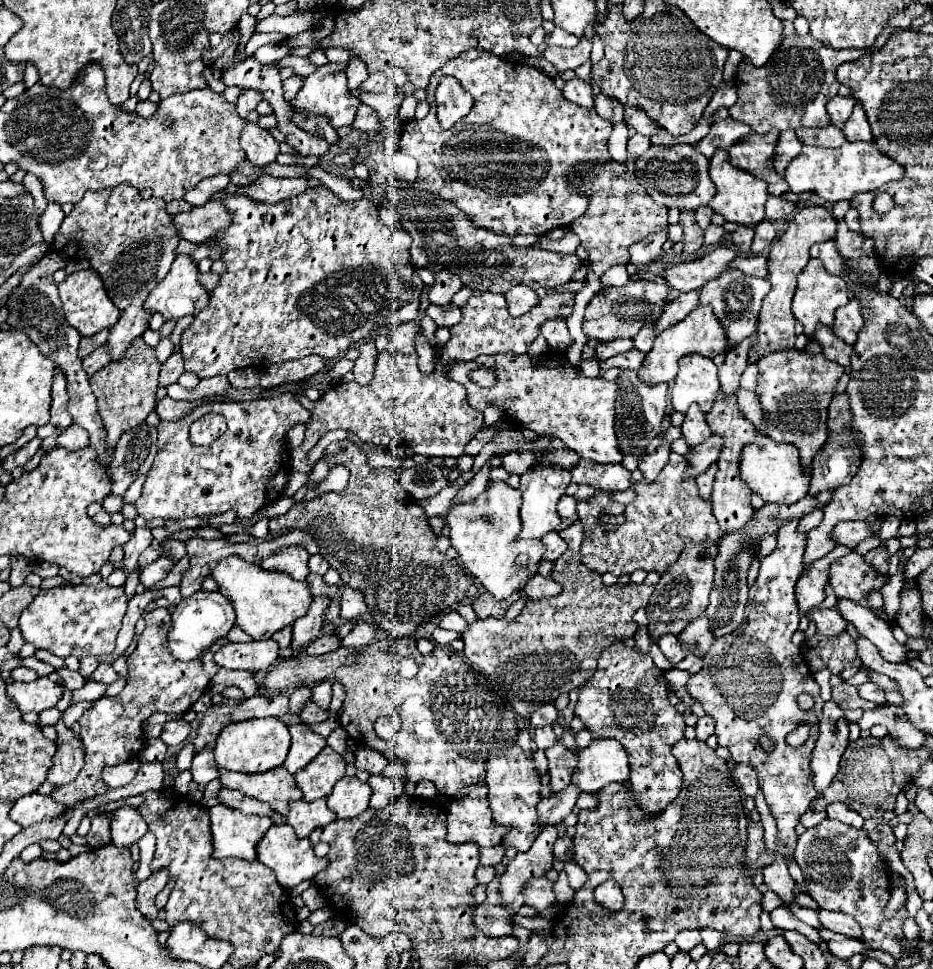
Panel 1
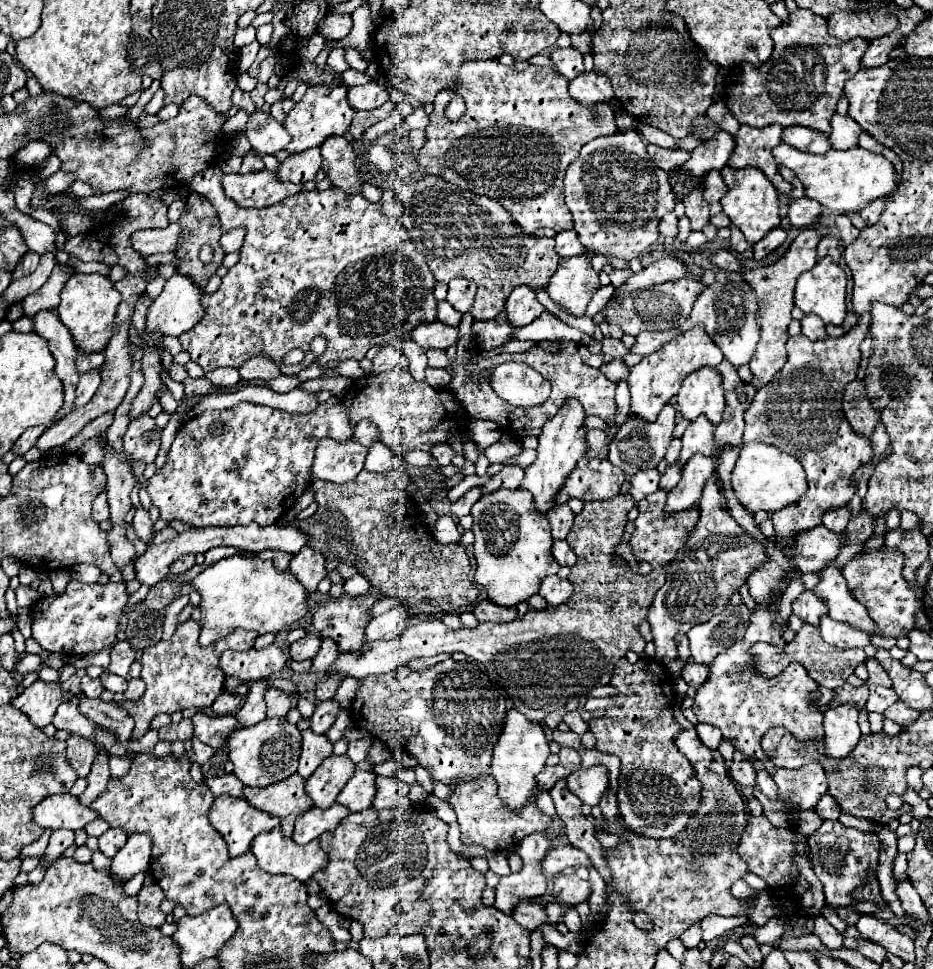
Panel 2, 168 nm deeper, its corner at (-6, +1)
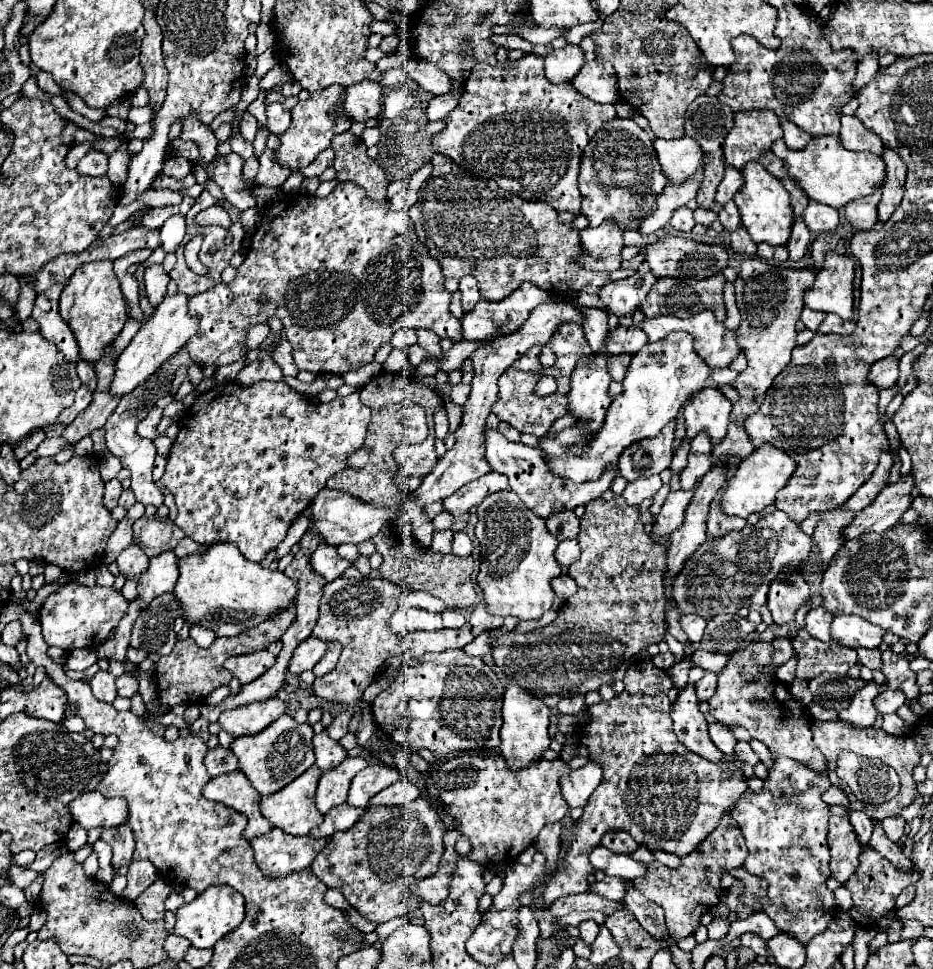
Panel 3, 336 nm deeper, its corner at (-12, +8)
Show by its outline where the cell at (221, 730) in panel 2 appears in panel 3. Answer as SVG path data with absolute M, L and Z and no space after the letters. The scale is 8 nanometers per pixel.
M268 699L264 703L250 703L244 707L236 707L230 711L224 711L220 715L220 725L224 731L228 731L234 737L242 735L256 735L264 731L278 715L286 713L286 703L282 699Z

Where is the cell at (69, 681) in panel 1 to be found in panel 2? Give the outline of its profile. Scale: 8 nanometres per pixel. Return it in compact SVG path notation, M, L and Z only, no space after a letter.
M82 676L82 692L88 696L88 698L98 698L100 692L102 692L102 684L98 678L90 678L90 676Z

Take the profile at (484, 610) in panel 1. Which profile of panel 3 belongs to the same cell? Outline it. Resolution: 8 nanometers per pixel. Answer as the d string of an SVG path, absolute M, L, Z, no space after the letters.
M480 603L478 607L472 609L472 615L470 615L470 627L472 627L472 633L474 637L484 633L484 631L492 631L492 629L498 629L502 627L502 617L494 617L486 611L486 605Z

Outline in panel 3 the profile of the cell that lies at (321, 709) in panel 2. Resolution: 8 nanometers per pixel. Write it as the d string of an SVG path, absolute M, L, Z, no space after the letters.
M350 711L338 713L338 715L332 719L330 727L326 729L328 735L330 735L334 741L340 741L340 739L348 733L348 723L350 723L350 719L352 719L352 713L350 713Z

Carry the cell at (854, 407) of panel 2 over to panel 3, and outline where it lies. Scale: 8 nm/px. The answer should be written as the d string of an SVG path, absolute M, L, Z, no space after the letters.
M890 355L890 357L886 357L886 359L880 359L880 361L874 363L874 367L870 369L870 377L874 379L874 385L876 385L878 389L888 389L888 387L896 385L898 375L900 375L898 357L894 357L894 355Z

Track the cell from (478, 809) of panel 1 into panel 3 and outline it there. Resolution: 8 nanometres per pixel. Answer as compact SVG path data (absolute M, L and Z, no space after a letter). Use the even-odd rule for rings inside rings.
M458 751L444 759L436 759L424 779L426 791L432 801L458 823L458 827L446 831L444 835L446 851L442 855L442 865L438 867L438 871L422 879L420 883L414 883L412 891L432 905L446 901L454 863L460 857L476 861L484 867L516 863L520 853L526 847L534 845L534 839L546 823L562 821L568 815L570 807L558 787L558 779L564 773L570 773L570 767L562 759L538 759L526 769L514 773L506 767L506 759L496 751ZM460 837L466 837L470 841L468 855L460 855L456 851L456 841Z

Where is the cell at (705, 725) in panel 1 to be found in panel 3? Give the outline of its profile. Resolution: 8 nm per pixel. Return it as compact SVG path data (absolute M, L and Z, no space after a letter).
M712 723L710 725L710 737L714 741L714 745L724 753L724 755L732 755L734 753L734 745L736 739L732 735L732 731L728 727L724 727L722 723Z

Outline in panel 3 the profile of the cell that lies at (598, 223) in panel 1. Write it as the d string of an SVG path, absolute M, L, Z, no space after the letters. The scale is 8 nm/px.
M620 117L608 121L586 145L578 181L582 193L582 213L590 219L592 227L608 217L616 217L616 223L622 229L634 225L652 211L654 199L666 187L666 177L662 175L662 167L658 167L648 133L632 119Z

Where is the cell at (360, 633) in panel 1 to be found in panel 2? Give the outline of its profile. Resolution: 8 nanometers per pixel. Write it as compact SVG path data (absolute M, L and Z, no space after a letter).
M396 606L382 616L376 616L366 626L366 640L388 640L396 638L408 624L408 610Z

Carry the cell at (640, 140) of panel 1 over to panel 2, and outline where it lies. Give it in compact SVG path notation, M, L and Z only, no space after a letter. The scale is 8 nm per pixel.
M648 144L648 154L656 162L656 166L666 172L678 164L684 164L690 158L690 152L686 150L664 150L656 144Z

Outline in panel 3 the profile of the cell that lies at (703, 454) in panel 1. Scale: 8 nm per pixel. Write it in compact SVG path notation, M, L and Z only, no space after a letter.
M670 491L650 533L654 543L664 543L662 539L670 537L672 531L676 531L684 523L684 511L690 499L692 499L692 491Z

